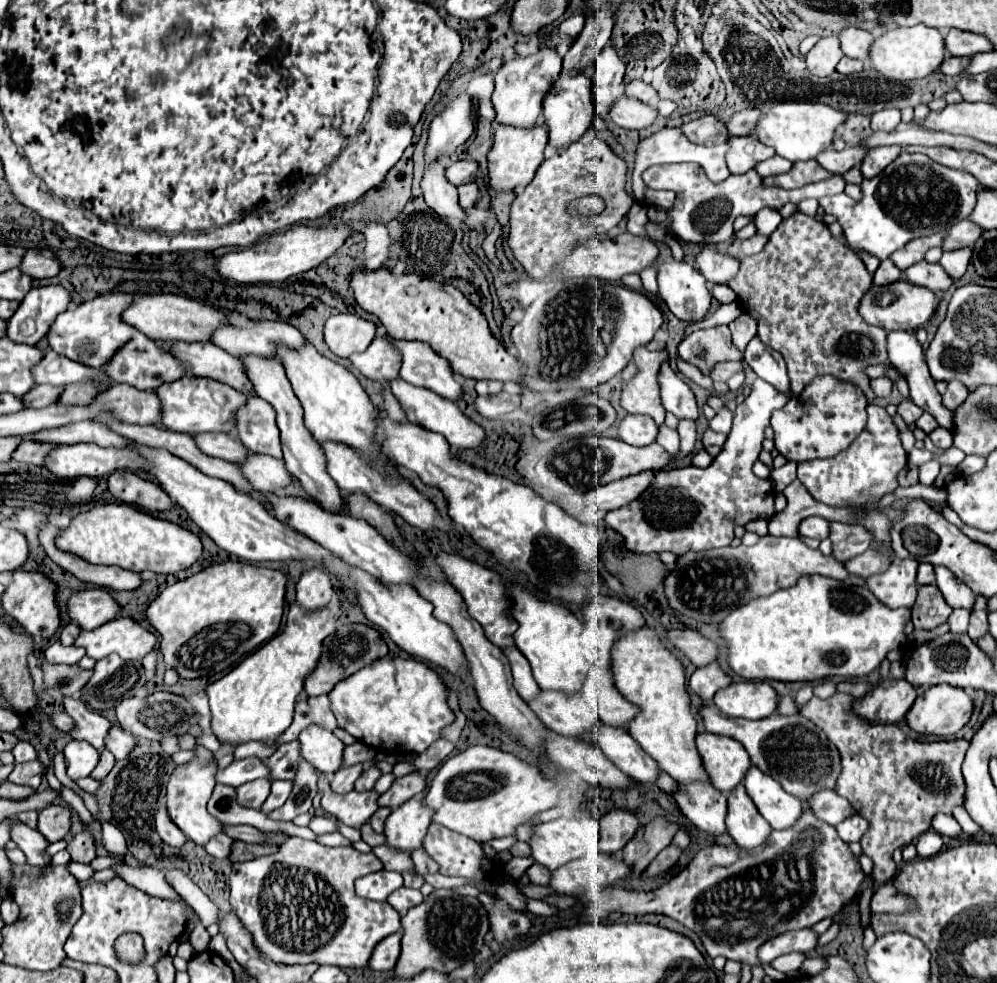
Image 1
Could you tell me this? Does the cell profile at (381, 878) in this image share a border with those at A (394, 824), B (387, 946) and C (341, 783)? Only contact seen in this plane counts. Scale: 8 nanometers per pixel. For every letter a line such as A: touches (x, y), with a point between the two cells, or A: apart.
A: apart
B: apart
C: apart

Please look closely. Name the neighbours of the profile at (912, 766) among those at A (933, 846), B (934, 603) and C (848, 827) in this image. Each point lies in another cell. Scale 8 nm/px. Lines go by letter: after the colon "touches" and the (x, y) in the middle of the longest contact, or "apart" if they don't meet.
A: touches (921, 834)
B: apart
C: touches (868, 825)

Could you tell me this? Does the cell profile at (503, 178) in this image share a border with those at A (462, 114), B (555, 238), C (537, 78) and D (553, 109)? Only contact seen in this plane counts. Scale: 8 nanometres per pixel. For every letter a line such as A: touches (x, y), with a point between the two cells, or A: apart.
A: apart
B: touches (532, 178)
C: touches (518, 126)
D: touches (547, 130)

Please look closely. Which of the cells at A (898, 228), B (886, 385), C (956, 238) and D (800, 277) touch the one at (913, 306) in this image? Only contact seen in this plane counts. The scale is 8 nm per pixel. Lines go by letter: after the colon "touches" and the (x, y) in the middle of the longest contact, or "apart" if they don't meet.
A: apart
B: apart
C: apart
D: touches (864, 318)

